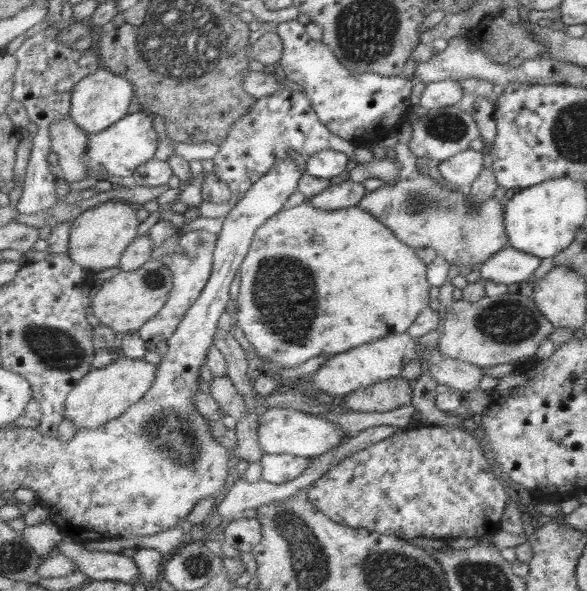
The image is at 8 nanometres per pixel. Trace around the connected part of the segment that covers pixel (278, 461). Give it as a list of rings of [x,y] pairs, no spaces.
[[[267,453],[261,460],[262,477],[268,482],[282,484],[300,478],[313,464],[310,457],[295,454]]]

